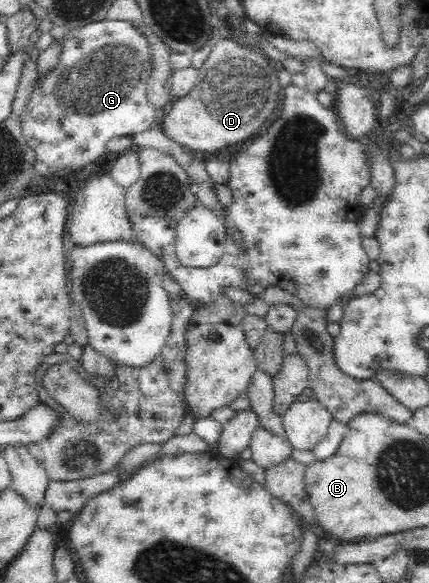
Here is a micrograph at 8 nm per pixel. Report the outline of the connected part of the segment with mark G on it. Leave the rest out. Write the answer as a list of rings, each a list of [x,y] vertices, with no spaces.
[[[106,19],[93,21],[92,23],[88,23],[88,25],[84,25],[84,27],[74,29],[71,39],[68,39],[63,45],[63,51],[60,53],[60,61],[52,68],[52,71],[49,71],[35,84],[33,91],[30,93],[29,101],[20,112],[20,125],[22,126],[23,135],[30,148],[34,150],[36,159],[42,161],[42,163],[46,163],[49,171],[53,174],[68,168],[75,170],[76,168],[85,167],[86,165],[107,162],[109,156],[105,147],[108,140],[118,135],[129,136],[142,133],[142,131],[146,131],[148,128],[155,126],[157,121],[156,110],[152,107],[152,104],[150,104],[147,98],[147,83],[153,70],[153,63],[152,44],[148,42],[148,38],[133,22]]]

